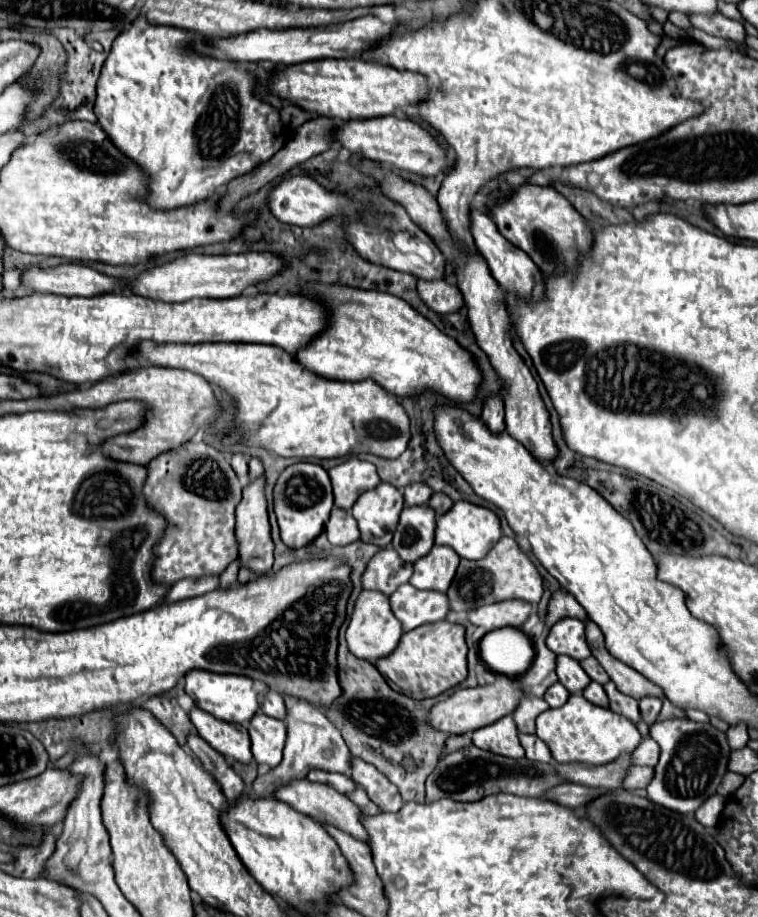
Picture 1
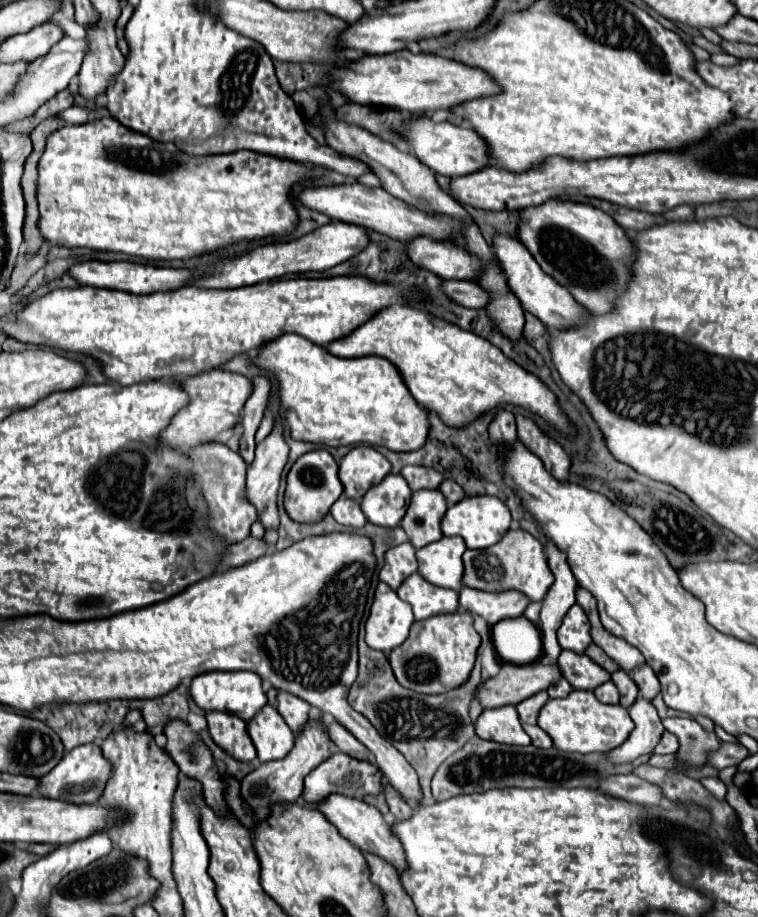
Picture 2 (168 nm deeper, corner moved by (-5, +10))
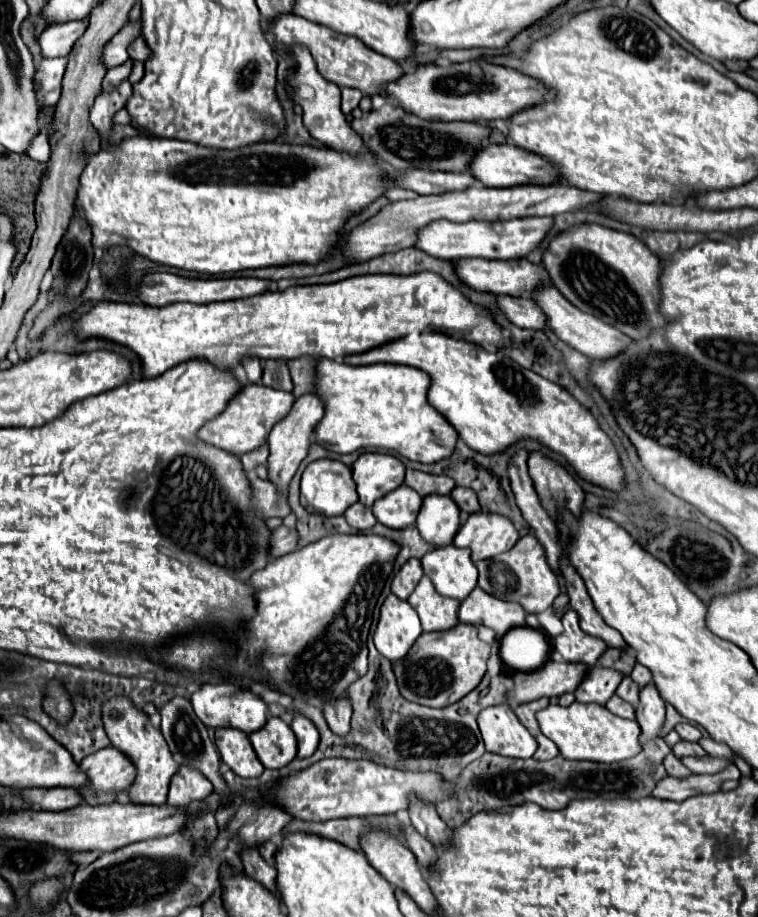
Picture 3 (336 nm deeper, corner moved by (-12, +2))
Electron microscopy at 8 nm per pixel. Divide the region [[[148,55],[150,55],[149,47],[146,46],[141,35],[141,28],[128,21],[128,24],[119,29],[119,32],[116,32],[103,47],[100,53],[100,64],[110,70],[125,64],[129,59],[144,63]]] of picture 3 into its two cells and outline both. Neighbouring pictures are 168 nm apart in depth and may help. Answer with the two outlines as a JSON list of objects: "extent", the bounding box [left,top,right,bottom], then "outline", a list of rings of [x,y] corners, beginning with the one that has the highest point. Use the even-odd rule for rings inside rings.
[{"extent":[100,21,141,70],"outline":[[[128,21],[128,24],[119,29],[119,32],[116,32],[103,47],[100,53],[100,64],[107,70],[125,64],[130,59],[127,52],[128,46],[139,35],[141,35],[141,28]]]},{"extent":[127,35,150,63],"outline":[[[142,35],[135,37],[134,40],[131,41],[131,44],[129,44],[128,46],[127,52],[130,59],[135,61],[139,60],[141,63],[146,62],[148,55],[150,55],[149,47],[146,46]]]}]

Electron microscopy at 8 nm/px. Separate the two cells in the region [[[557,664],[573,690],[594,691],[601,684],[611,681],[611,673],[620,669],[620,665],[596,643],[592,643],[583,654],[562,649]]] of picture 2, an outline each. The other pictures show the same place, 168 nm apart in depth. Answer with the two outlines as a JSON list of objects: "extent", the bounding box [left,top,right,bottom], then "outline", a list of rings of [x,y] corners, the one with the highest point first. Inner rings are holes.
[{"extent":[585,643,620,673],"outline":[[[592,643],[592,645],[586,649],[585,653],[594,663],[604,668],[608,673],[613,673],[620,669],[620,665],[617,665],[616,661],[609,658],[606,652],[604,652],[600,646],[596,645],[596,643]]]},{"extent":[557,649,611,691],"outline":[[[562,649],[557,664],[560,665],[563,678],[568,680],[573,690],[594,691],[601,684],[611,681],[611,673],[594,663],[586,653],[576,654]]]}]

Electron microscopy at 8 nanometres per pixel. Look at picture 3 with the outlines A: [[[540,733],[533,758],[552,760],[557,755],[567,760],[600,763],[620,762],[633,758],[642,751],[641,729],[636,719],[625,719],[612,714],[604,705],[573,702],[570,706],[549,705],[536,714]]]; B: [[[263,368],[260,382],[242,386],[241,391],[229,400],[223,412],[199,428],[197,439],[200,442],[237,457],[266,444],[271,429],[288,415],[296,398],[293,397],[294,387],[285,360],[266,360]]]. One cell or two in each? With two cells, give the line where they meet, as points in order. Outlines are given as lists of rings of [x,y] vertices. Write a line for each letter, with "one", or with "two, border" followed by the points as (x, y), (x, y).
A: two, border (540, 733), (546, 735), (554, 743), (560, 754)
B: two, border (260, 382), (274, 389), (291, 392)

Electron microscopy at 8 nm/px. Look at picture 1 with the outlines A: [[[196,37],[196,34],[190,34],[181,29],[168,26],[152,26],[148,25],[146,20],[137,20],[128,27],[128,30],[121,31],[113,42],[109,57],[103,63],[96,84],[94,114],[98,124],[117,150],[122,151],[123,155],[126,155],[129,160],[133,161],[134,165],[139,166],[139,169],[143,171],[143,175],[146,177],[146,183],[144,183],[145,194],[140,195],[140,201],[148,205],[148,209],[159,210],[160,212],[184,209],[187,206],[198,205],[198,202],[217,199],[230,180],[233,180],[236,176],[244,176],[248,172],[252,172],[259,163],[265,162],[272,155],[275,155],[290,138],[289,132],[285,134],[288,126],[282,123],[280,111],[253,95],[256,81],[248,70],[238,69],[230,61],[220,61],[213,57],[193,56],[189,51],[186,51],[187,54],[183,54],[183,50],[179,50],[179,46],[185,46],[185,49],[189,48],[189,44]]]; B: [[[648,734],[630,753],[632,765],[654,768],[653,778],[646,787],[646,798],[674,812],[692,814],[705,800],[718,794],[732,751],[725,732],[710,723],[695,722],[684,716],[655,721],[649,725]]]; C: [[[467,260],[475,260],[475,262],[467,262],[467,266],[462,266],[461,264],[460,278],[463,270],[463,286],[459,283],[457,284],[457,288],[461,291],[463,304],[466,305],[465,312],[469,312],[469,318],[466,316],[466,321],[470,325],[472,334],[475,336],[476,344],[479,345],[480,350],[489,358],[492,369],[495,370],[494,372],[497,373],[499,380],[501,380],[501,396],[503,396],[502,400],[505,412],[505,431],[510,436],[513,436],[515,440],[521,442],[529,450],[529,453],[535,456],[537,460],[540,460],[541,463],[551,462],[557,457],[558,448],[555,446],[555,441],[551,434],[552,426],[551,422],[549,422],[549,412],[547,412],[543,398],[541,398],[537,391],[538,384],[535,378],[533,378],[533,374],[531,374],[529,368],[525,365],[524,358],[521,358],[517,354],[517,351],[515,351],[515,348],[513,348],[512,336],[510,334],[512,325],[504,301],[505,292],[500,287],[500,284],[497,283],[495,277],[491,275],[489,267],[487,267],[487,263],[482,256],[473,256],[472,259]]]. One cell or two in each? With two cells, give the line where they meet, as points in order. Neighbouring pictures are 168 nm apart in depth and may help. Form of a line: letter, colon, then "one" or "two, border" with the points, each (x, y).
A: one
B: two, border (649, 737), (659, 747), (659, 757), (654, 767)
C: one

